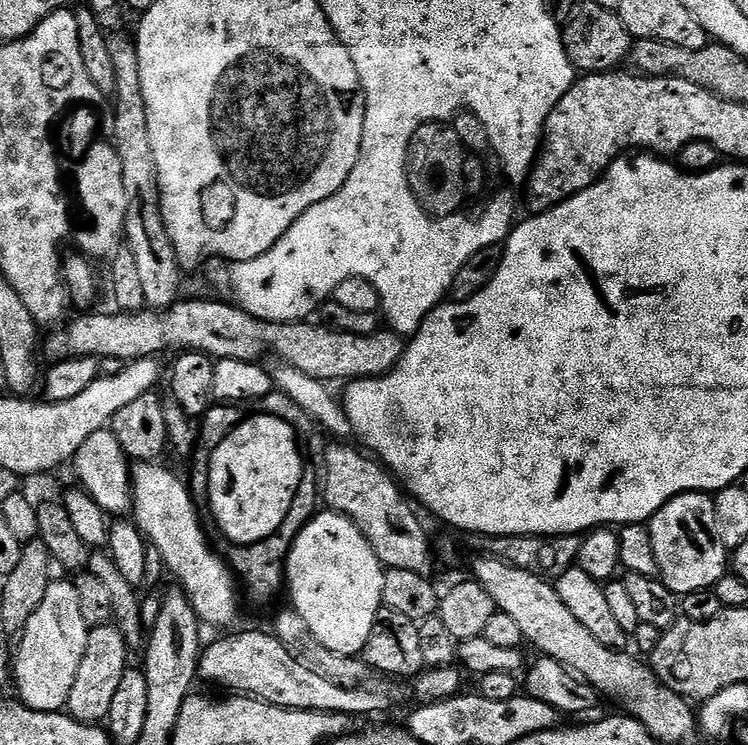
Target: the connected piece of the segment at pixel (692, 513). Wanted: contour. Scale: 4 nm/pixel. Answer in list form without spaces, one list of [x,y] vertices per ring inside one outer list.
[[[687,492],[675,496],[662,510],[658,510],[648,524],[654,542],[654,558],[658,558],[659,579],[677,597],[689,596],[703,588],[712,590],[726,574],[730,552],[718,538],[718,525],[714,523],[712,496],[703,492]]]

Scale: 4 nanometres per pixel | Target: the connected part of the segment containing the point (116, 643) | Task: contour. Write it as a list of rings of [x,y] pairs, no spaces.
[[[115,623],[93,627],[88,633],[86,654],[82,654],[82,666],[78,666],[78,678],[70,686],[67,713],[78,722],[100,726],[107,721],[114,694],[122,682],[122,674],[130,667],[130,649]]]

